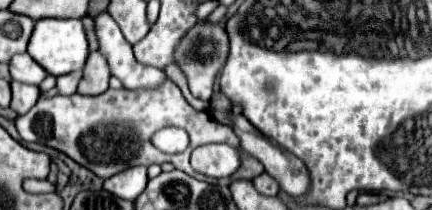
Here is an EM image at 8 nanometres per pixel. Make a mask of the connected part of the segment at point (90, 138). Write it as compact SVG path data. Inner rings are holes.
M170 79L164 83L164 87L158 87L156 91L128 91L128 89L108 89L102 95L96 97L84 97L84 95L54 95L54 97L40 97L38 103L22 117L16 119L16 129L24 141L34 141L48 145L56 151L66 153L70 159L74 159L78 165L90 169L100 179L108 179L128 167L134 165L152 165L152 163L166 163L170 161L176 169L214 185L230 185L236 179L208 179L200 173L196 173L190 167L190 153L192 149L200 147L202 143L228 143L232 147L238 147L238 139L234 131L228 125L218 123L208 111L196 111L190 107L190 103L184 99L178 85L174 85ZM162 127L182 127L190 135L190 145L186 151L176 155L166 155L150 143L150 137L154 131Z

